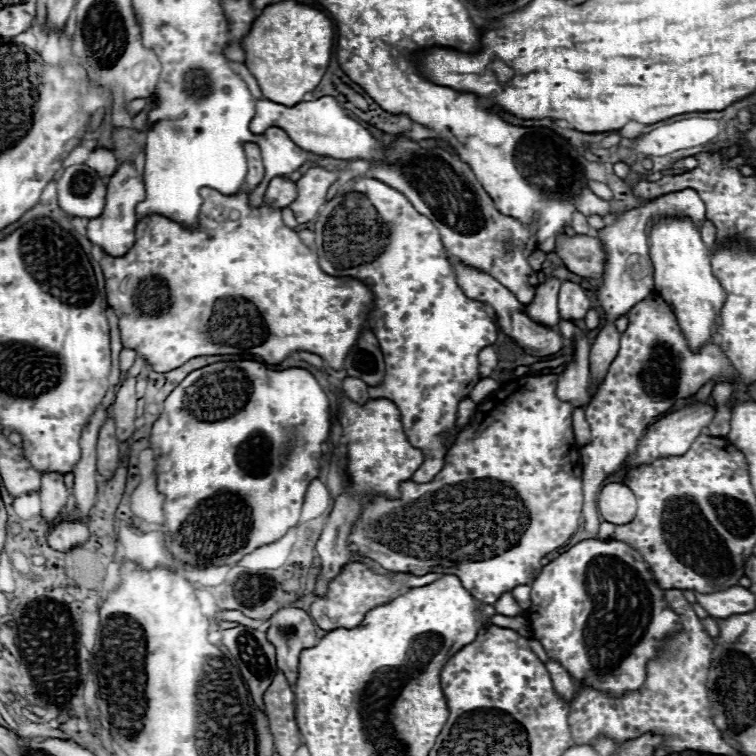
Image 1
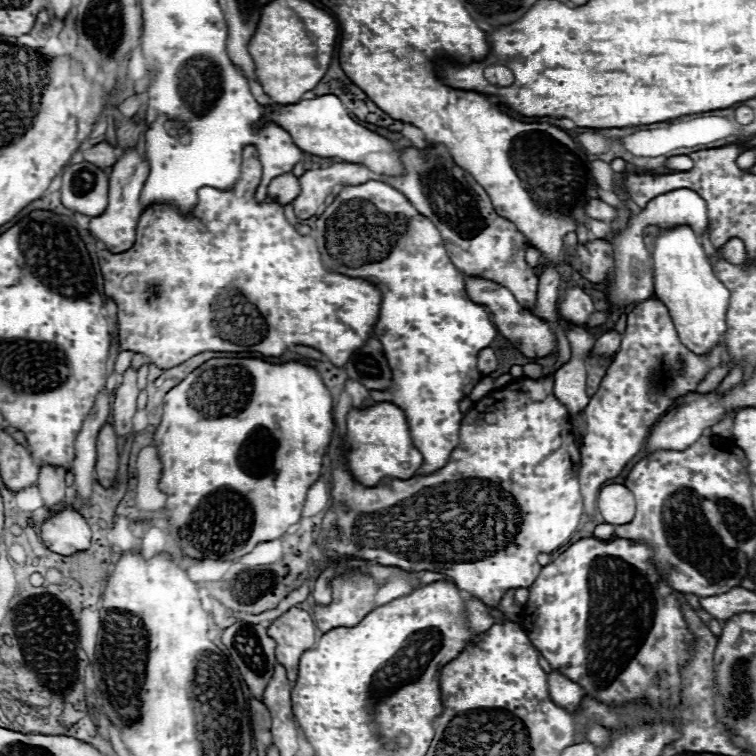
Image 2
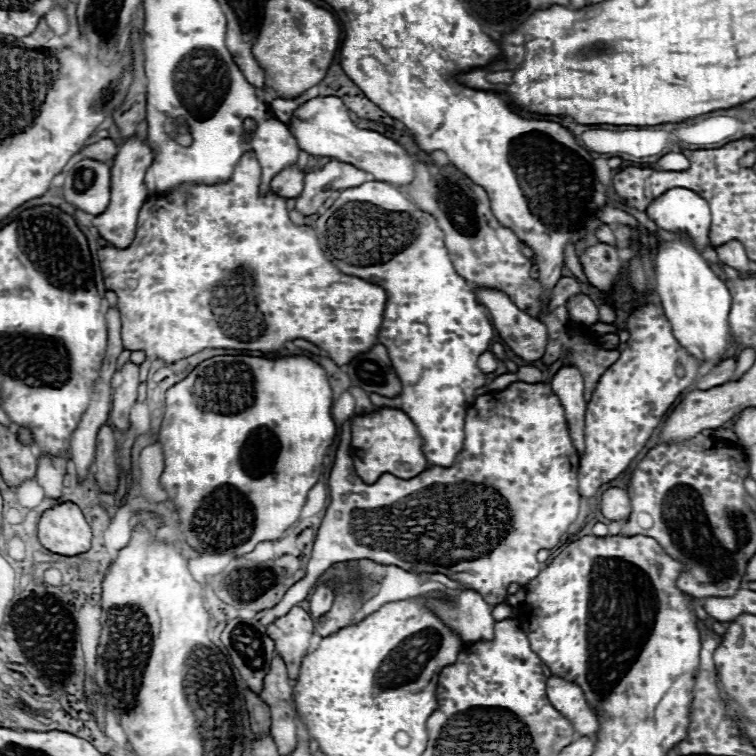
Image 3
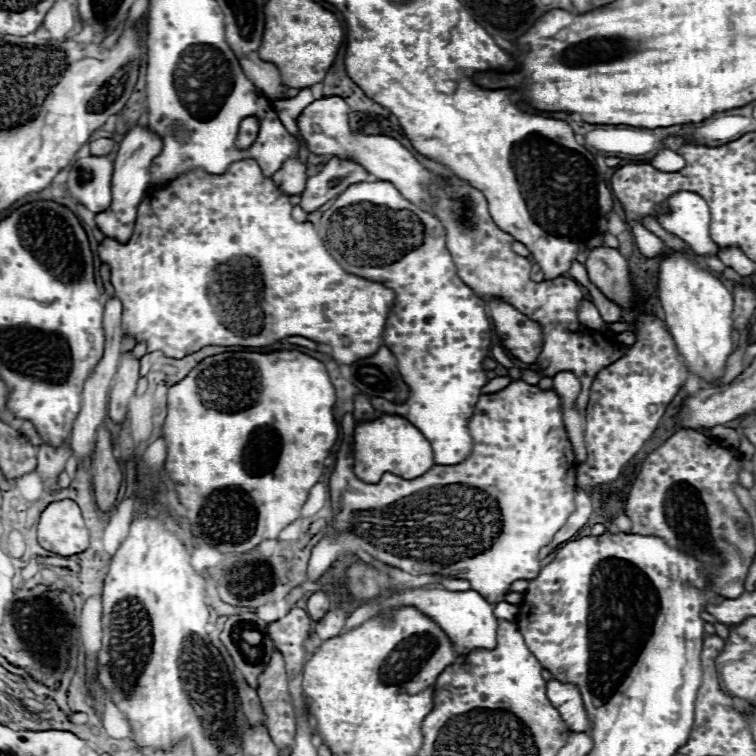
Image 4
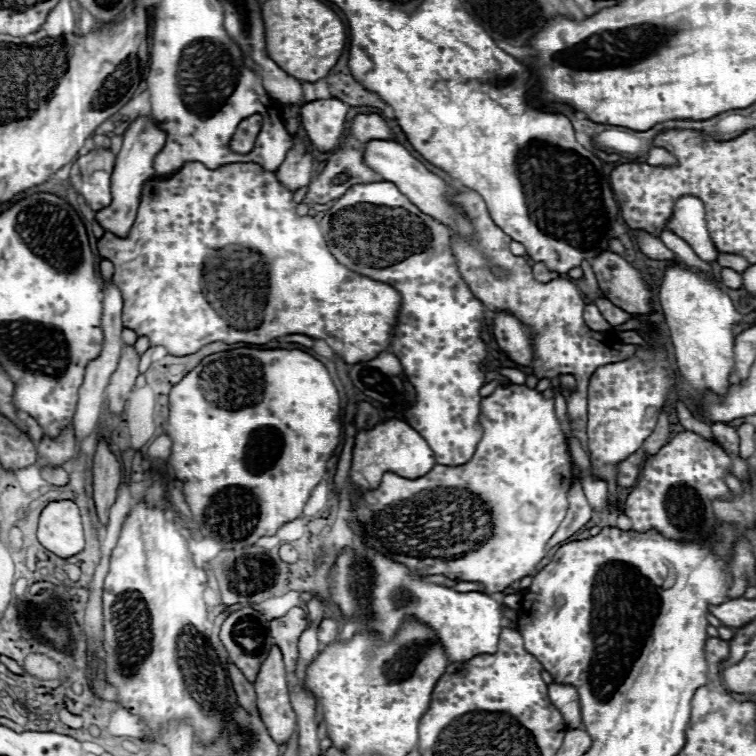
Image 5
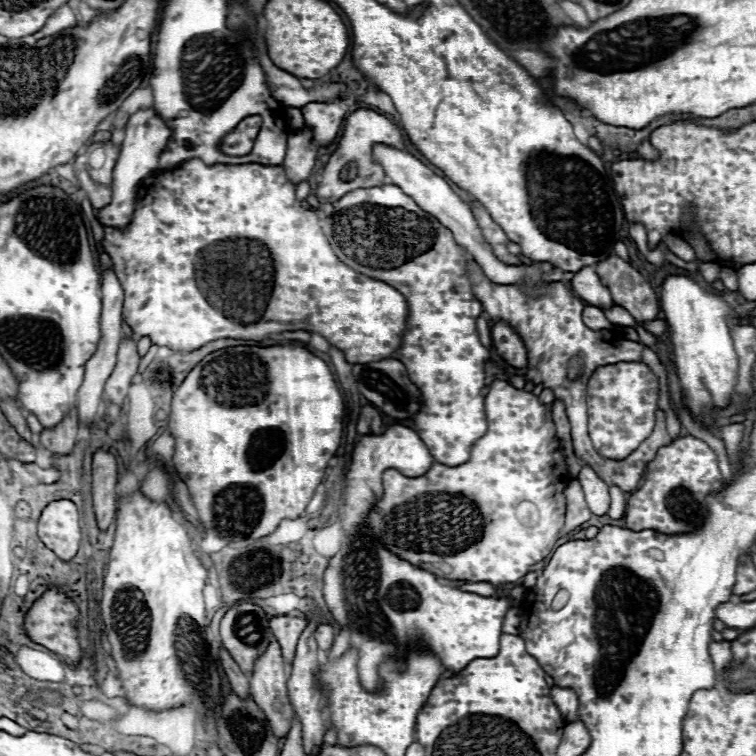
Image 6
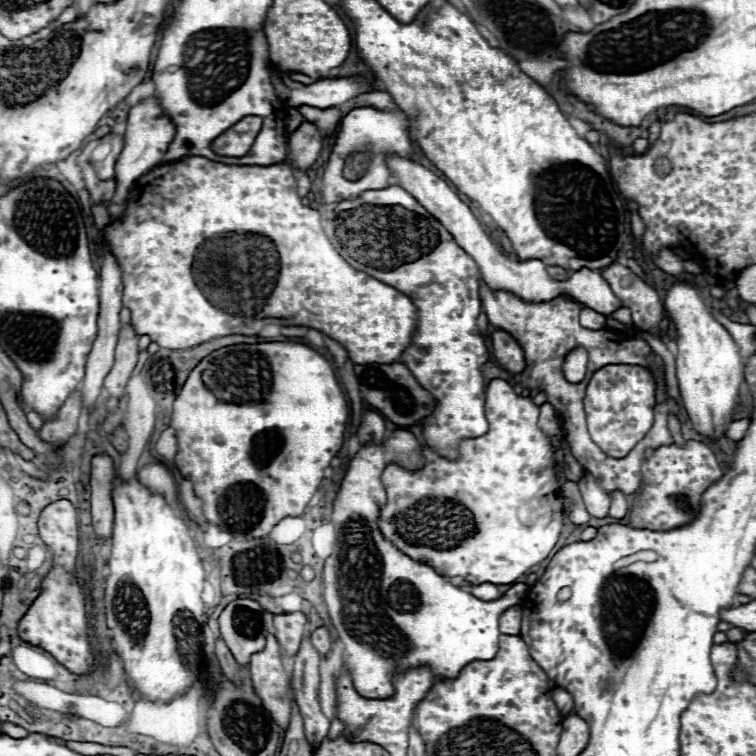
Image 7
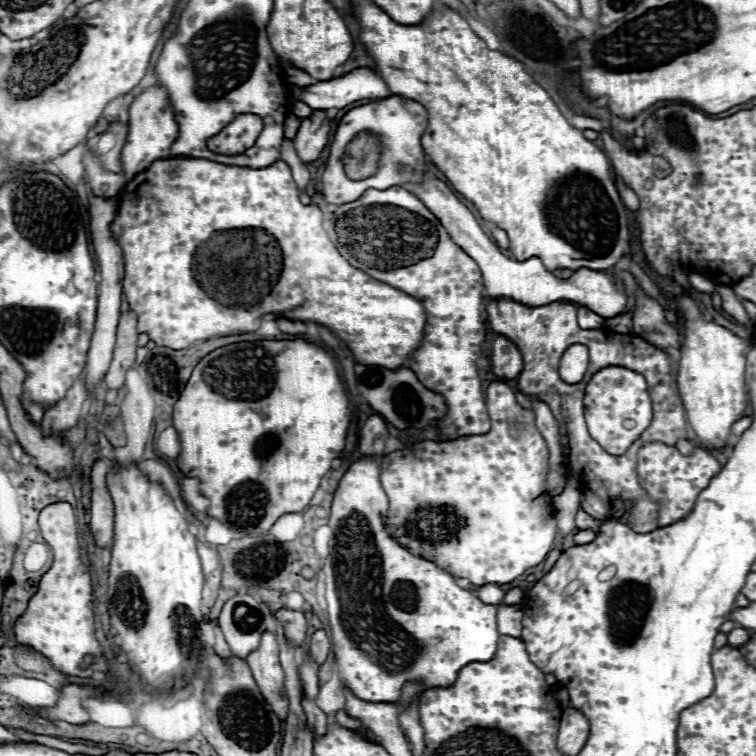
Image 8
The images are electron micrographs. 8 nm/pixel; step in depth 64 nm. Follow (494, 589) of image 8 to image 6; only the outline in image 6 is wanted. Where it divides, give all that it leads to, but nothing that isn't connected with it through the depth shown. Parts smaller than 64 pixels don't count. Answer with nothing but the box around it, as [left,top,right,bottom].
[460,582,496,596]

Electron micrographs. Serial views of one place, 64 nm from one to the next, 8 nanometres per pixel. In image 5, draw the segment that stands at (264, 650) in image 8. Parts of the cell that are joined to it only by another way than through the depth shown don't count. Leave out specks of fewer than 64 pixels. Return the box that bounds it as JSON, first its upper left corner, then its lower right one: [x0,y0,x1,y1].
[254,646,296,744]

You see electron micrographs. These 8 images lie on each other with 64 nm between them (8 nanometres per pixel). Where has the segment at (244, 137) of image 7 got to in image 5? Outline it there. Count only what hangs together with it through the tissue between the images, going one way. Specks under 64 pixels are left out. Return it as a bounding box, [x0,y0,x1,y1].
[230,114,262,154]

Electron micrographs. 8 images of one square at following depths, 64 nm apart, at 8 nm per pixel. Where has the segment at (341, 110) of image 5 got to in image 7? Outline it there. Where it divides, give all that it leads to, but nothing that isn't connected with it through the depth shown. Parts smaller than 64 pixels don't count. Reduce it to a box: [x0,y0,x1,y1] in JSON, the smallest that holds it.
[298,106,342,136]

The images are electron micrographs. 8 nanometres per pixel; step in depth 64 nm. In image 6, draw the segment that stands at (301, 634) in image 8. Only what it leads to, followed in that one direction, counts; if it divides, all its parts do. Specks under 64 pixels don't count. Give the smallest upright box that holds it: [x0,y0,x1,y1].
[270,610,308,664]

